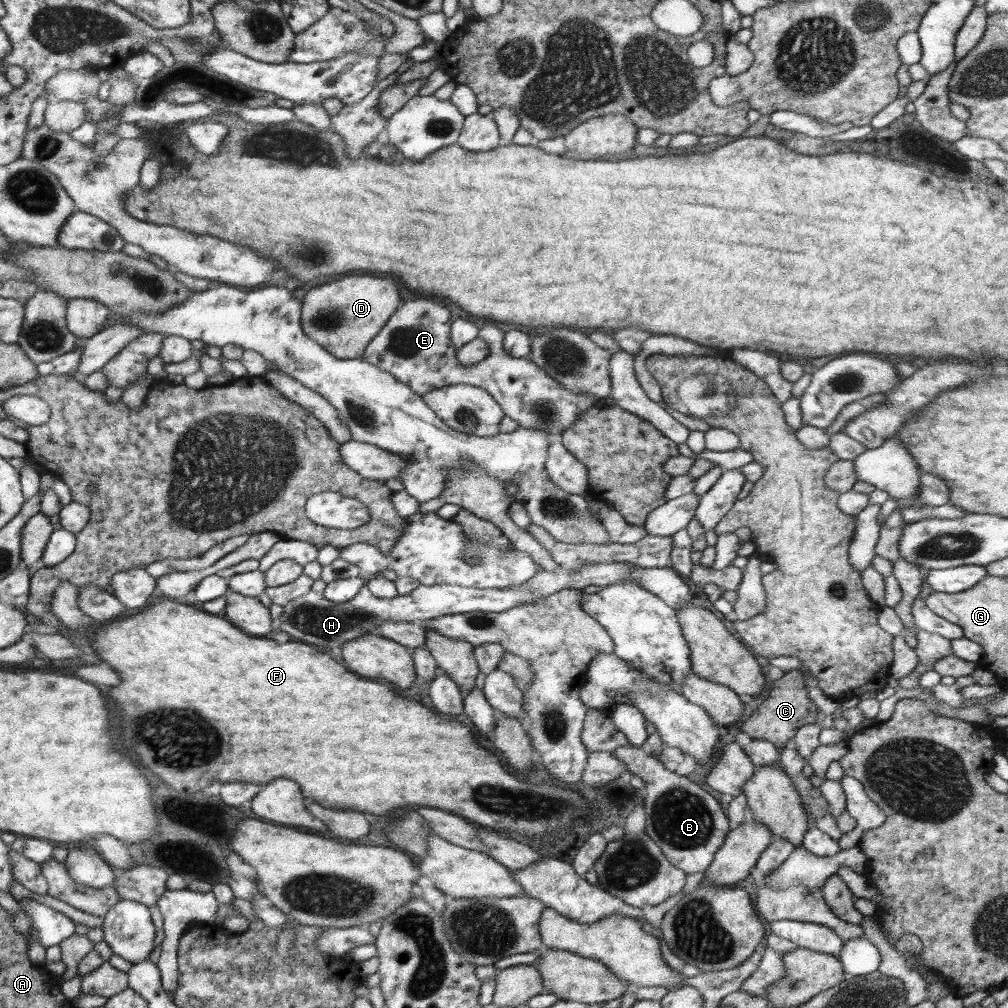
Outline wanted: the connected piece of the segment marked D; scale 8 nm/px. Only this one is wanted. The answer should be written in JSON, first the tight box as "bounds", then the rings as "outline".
{"bounds":[301,276,400,359],"outline":[[[344,276],[332,284],[304,289],[301,327],[304,334],[340,359],[362,358],[368,343],[380,332],[400,306],[400,294],[390,278]]]}

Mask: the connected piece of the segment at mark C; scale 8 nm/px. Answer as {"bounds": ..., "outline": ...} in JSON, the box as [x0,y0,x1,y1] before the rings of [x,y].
{"bounds":[740,670,819,747],"outline":[[[792,670],[784,672],[784,675],[775,680],[770,689],[770,697],[759,704],[750,718],[744,721],[740,731],[746,733],[751,739],[766,740],[774,747],[781,747],[794,739],[796,732],[808,725],[815,724],[819,708],[808,698],[808,691],[805,687],[805,678],[801,671]]]}

